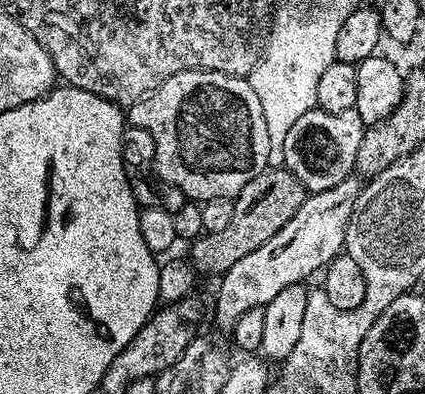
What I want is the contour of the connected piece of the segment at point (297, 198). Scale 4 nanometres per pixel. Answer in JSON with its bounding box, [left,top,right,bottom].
[189,167,309,275]

